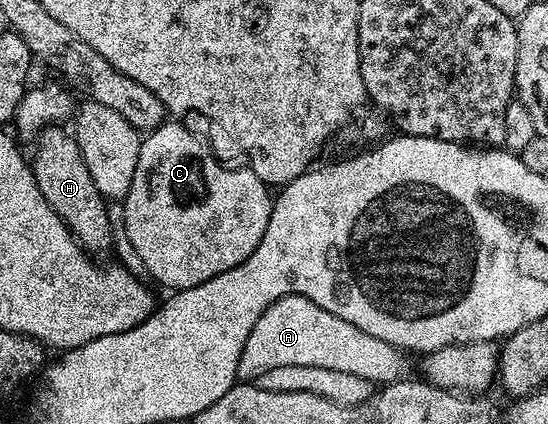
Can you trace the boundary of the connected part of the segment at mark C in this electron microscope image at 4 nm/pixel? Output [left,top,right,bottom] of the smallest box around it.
[121,122,273,290]

